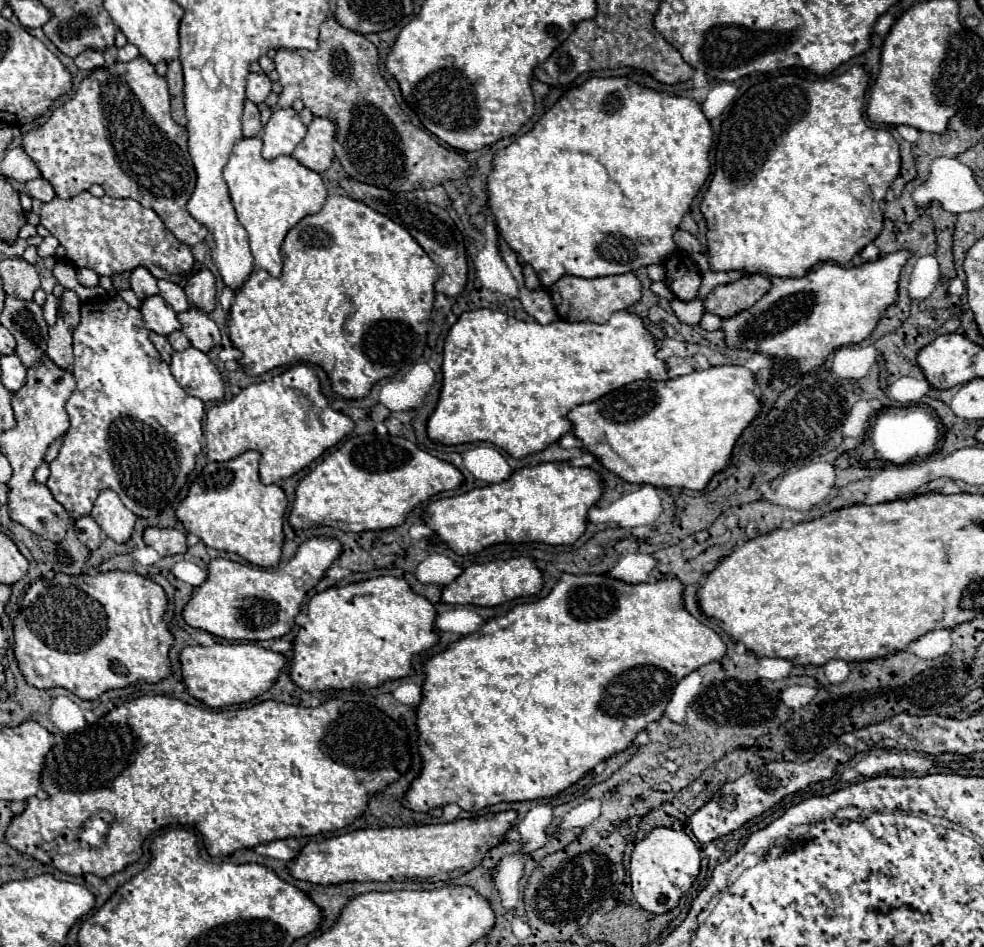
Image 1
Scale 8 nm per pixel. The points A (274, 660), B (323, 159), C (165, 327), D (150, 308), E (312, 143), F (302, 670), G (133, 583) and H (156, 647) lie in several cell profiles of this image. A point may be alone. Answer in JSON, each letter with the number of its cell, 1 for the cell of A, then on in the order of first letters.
{"A":1,"B":2,"C":3,"D":3,"E":2,"F":4,"G":5,"H":5}

